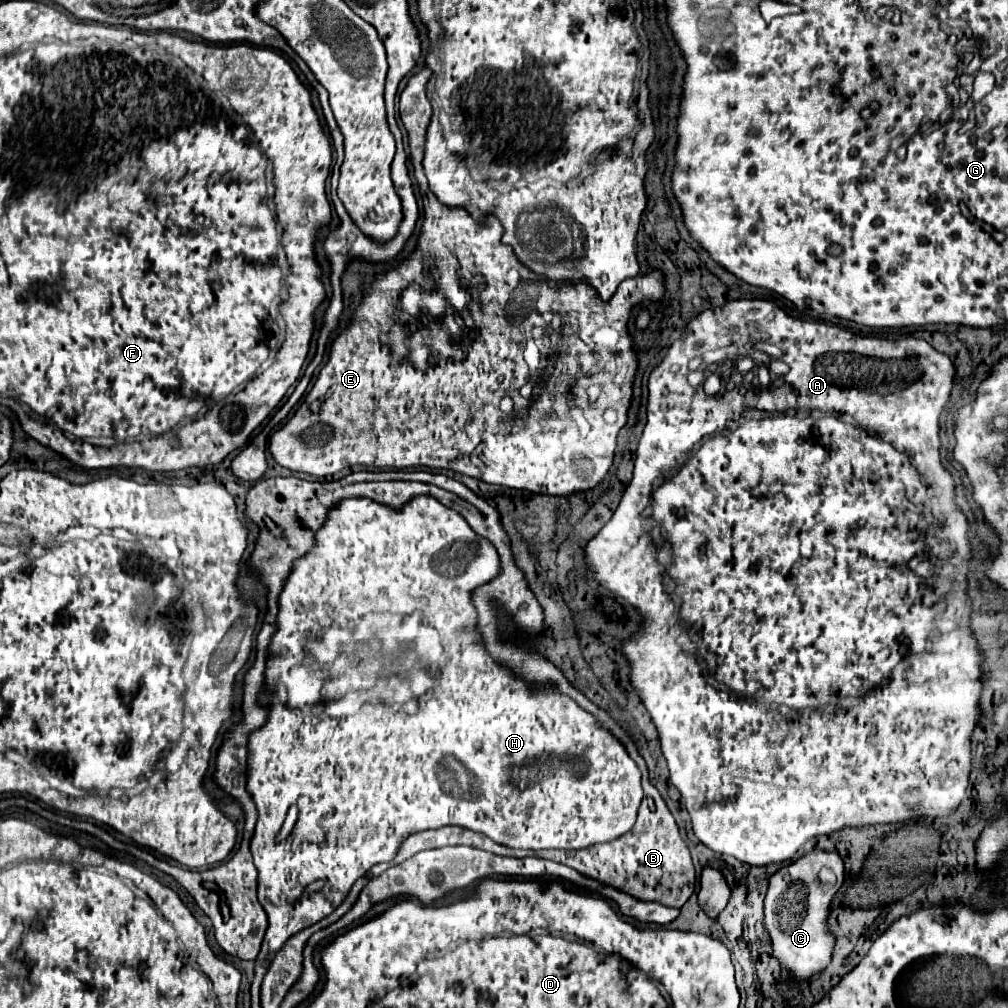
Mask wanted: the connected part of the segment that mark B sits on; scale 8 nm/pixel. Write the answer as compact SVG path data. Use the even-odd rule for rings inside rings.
M653 807L653 819L645 821L639 819L631 833L625 833L615 841L591 845L591 849L579 851L537 851L537 857L569 865L583 875L607 881L607 885L615 885L617 889L623 889L633 897L645 901L659 901L667 907L683 907L695 887L695 869L689 849L681 839L679 827L667 807Z

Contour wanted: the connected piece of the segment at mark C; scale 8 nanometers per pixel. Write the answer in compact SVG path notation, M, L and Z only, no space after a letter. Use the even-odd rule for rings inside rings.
M813 849L811 853L807 853L805 857L797 859L795 863L781 867L769 879L769 891L767 891L767 897L765 897L765 927L767 927L771 943L773 943L773 957L781 965L781 979L779 979L779 983L809 981L813 975L819 975L831 963L837 939L829 931L827 919L829 919L831 901L833 901L835 893L841 889L841 885L843 885L843 861L841 861L841 857L837 853L825 853L821 849ZM821 869L829 869L837 877L837 885L829 893L823 893L821 887L819 887L819 871Z

